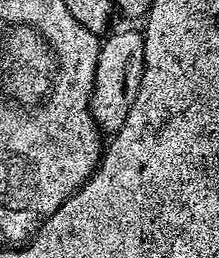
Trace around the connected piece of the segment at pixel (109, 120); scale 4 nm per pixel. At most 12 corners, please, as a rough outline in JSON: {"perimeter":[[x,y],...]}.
{"perimeter":[[139,28],[101,40],[92,117],[116,133],[144,70]]}

